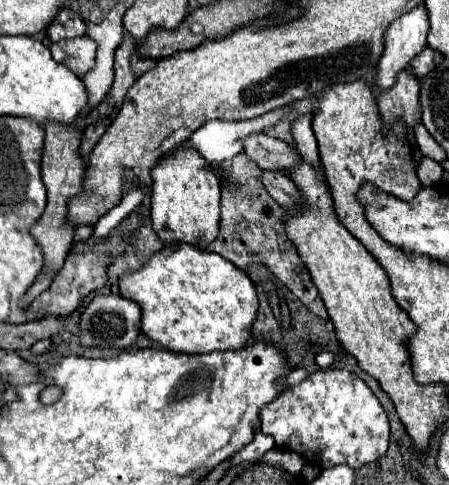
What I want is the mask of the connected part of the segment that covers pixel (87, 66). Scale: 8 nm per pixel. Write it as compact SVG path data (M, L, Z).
M79 36L79 38L55 42L55 44L49 46L49 50L51 50L51 56L59 64L65 64L79 78L83 78L93 68L93 64L95 64L97 44L93 44L93 42L95 40L91 40L87 36Z

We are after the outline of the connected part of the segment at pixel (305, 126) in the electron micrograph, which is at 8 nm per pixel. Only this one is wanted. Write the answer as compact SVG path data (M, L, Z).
M301 116L299 120L293 122L293 138L297 144L295 148L303 156L303 160L311 164L315 170L321 170L319 150L317 150L317 142L311 130L311 116Z

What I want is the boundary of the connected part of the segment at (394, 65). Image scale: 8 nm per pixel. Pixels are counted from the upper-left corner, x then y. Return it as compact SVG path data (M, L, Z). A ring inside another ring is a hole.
M425 6L413 8L409 14L395 20L385 34L385 50L373 78L373 86L379 90L389 90L399 72L409 68L409 62L427 46L427 12Z

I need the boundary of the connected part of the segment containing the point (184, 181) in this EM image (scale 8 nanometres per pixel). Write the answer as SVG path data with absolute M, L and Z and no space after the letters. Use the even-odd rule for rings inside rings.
M179 146L173 156L161 158L161 162L151 170L151 178L151 222L157 236L169 246L185 242L205 248L211 244L219 234L221 186L207 160L193 150Z

